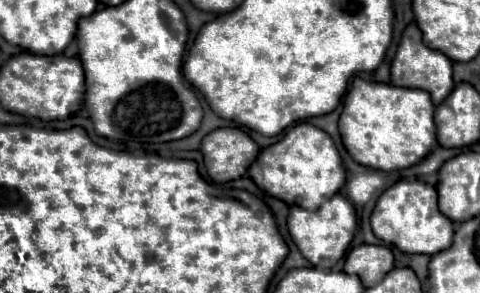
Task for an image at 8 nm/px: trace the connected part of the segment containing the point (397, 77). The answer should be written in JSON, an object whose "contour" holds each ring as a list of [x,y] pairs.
{"contour":[[[410,23],[404,29],[402,39],[398,43],[398,49],[396,49],[396,55],[394,55],[392,65],[390,65],[390,75],[392,75],[392,83],[398,85],[398,87],[426,89],[430,93],[434,105],[444,101],[446,95],[454,87],[454,81],[452,81],[452,61],[444,53],[438,53],[438,51],[434,51],[434,49],[430,49],[430,47],[426,47],[422,43],[422,33],[420,33],[416,23]]]}

